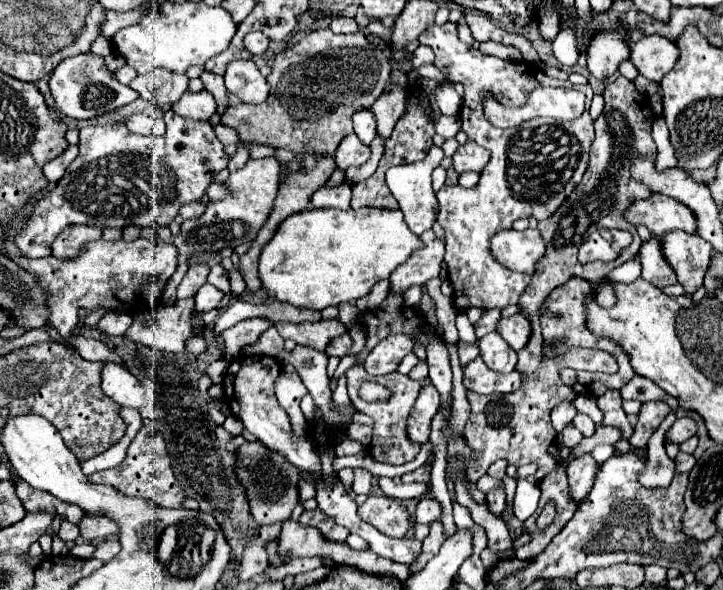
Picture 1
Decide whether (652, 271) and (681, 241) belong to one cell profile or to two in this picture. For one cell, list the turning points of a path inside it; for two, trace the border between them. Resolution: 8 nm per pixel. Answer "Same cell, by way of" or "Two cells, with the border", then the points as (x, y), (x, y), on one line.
Two cells, with the border (658, 237), (660, 252), (663, 252), (664, 261), (667, 261), (667, 264), (673, 268), (678, 282)

